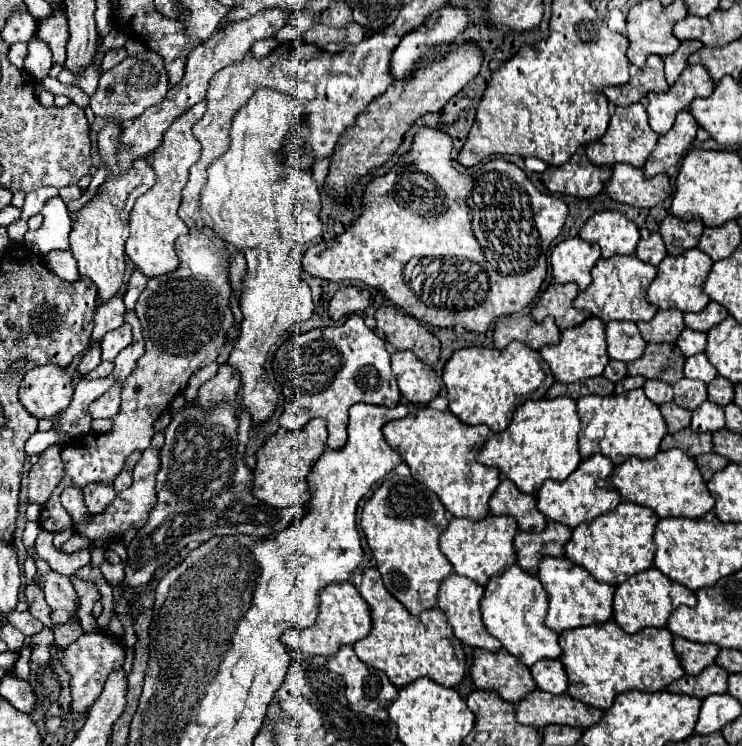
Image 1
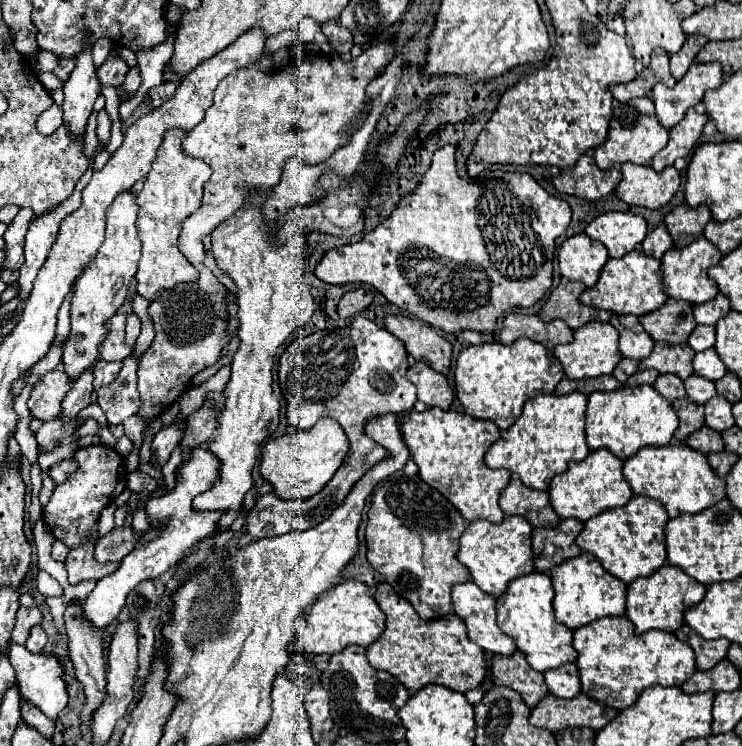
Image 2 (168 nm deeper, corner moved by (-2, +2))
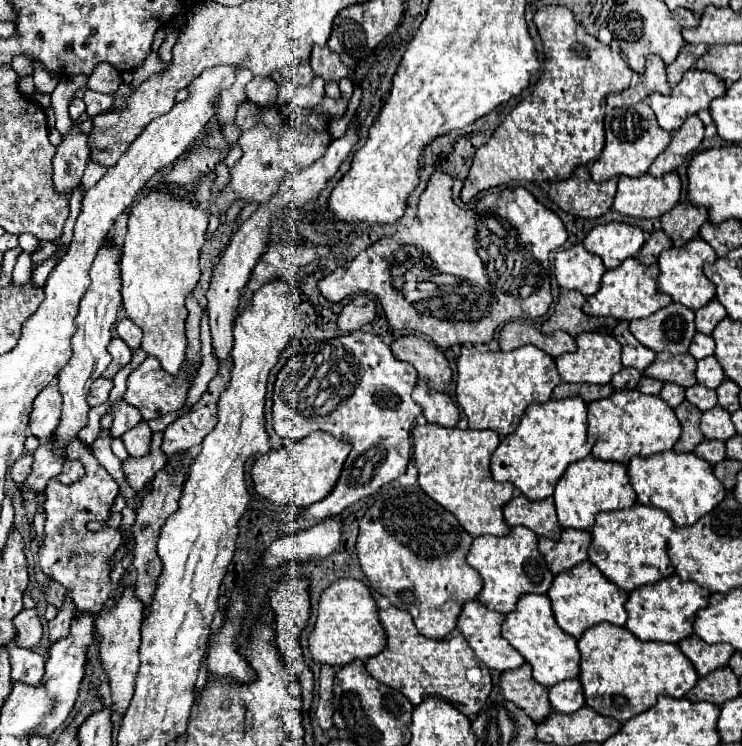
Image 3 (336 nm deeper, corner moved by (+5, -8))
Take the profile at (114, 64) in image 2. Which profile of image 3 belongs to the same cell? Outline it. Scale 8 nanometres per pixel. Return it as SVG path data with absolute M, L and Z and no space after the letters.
M87 91L83 97L85 105L87 105L87 115L95 117L99 113L105 113L111 109L113 105L113 95L105 95L105 93L97 93L97 91Z

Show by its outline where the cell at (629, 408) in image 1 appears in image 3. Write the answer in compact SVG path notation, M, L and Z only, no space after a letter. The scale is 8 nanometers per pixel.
M636 389L615 391L607 399L589 403L589 437L595 439L591 453L597 459L627 465L633 455L647 457L673 449L681 437L681 423L659 395L643 395Z

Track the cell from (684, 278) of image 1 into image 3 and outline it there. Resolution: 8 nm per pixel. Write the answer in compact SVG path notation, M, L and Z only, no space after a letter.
M701 237L691 239L691 243L685 243L681 249L675 249L675 247L665 249L657 261L657 265L659 265L657 287L663 293L667 293L673 301L683 303L685 307L691 307L697 311L715 297L715 285L703 273L703 265L713 263L715 259L717 259L717 255L715 255L713 247L707 241L703 241Z

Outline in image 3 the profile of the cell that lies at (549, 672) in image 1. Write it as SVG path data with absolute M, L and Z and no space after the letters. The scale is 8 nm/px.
M569 679L549 689L549 701L559 713L575 713L585 705L585 695L579 679Z

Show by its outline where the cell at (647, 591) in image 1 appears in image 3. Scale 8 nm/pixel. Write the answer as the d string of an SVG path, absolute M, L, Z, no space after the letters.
M679 575L665 577L653 585L645 585L631 591L627 601L629 619L625 627L641 641L679 643L681 639L687 639L687 635L693 633L697 611L709 603L709 595L711 595L709 589L693 581L683 581Z

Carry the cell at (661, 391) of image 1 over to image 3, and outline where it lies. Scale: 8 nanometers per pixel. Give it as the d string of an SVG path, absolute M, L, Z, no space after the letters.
M665 383L659 395L675 409L675 407L681 405L683 399L685 399L685 387L681 387L681 385L677 385L677 383Z

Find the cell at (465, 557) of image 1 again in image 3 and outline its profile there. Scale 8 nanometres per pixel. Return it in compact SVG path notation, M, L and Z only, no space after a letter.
M513 527L505 537L483 535L473 541L473 547L467 555L471 567L475 567L483 577L483 591L477 601L485 605L489 611L497 611L507 615L515 609L519 595L527 593L547 593L555 575L549 571L545 557L537 549L539 537L527 527Z

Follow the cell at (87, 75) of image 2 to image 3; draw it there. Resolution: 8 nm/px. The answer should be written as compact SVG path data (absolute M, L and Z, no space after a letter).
M73 123L71 133L67 137L63 137L61 145L57 147L55 159L53 159L55 191L71 195L73 189L81 183L87 161L89 161L87 135L83 135L79 131L79 125Z

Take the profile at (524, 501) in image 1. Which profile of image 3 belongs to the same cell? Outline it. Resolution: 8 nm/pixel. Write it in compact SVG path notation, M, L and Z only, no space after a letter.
M515 495L503 509L505 521L509 527L523 525L537 533L539 537L549 537L549 539L559 539L561 535L561 525L557 523L557 513L555 513L555 503L553 497L547 497L543 501L531 501L525 495Z

